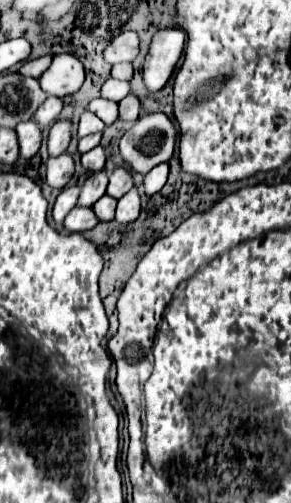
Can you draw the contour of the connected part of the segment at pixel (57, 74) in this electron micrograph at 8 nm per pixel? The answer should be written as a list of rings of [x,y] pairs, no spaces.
[[[61,53],[53,57],[51,67],[39,77],[41,89],[55,97],[65,97],[77,93],[85,81],[83,63],[69,53]]]

